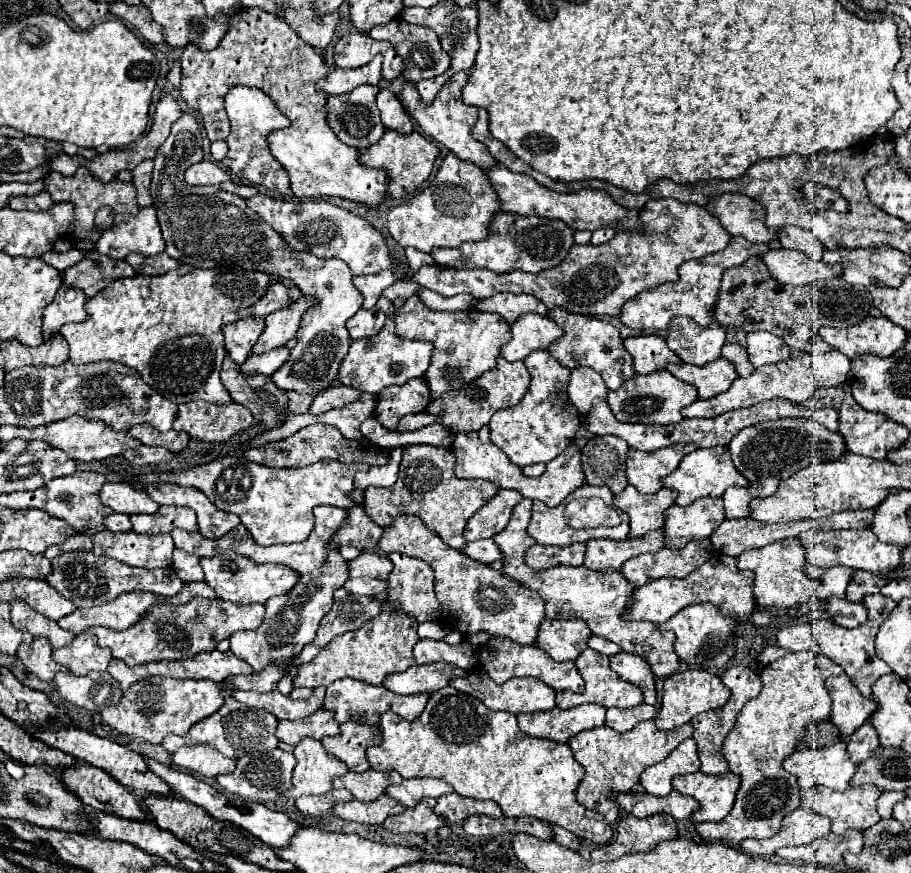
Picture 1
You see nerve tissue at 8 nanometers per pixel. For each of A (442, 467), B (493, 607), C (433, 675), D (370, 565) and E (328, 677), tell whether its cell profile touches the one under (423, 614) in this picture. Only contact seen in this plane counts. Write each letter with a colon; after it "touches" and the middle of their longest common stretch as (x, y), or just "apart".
A: apart
B: touches (431, 569)
C: apart
D: touches (392, 565)
E: touches (409, 615)

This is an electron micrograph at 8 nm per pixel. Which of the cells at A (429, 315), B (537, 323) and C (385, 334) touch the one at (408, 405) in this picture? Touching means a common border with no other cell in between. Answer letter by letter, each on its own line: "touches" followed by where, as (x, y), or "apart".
A: touches (428, 387)
B: apart
C: touches (399, 384)

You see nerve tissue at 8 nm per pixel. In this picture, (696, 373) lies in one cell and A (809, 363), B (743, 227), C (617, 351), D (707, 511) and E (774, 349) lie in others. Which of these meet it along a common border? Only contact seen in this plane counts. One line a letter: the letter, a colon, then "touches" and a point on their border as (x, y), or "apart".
A: touches (720, 393)
B: apart
C: apart
D: apart
E: apart

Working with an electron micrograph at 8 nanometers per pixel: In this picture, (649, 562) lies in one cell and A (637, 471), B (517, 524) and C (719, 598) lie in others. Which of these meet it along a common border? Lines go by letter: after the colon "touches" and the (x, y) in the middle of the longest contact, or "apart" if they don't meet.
A: apart
B: touches (626, 580)
C: touches (673, 576)

